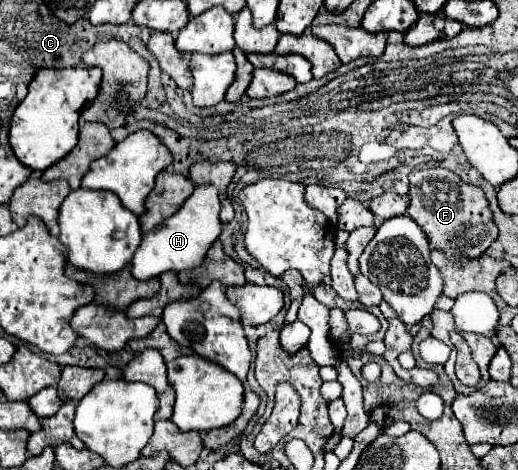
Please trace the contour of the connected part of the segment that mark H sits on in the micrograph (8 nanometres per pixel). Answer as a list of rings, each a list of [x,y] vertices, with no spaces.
[[[198,185],[194,193],[184,201],[184,205],[160,227],[142,237],[134,257],[132,257],[132,275],[146,281],[150,277],[158,277],[166,271],[182,271],[194,269],[204,261],[206,251],[222,233],[222,223],[218,219],[220,199],[218,189],[210,185]]]

